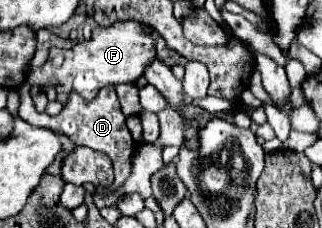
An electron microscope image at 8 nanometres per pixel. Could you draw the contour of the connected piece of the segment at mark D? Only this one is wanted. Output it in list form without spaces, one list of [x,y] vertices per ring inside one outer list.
[[[23,82],[19,88],[17,88],[17,94],[19,94],[19,116],[25,118],[29,124],[33,126],[43,126],[43,128],[51,128],[51,130],[57,130],[57,132],[63,132],[65,136],[69,136],[73,140],[73,144],[77,146],[89,146],[93,150],[99,150],[99,152],[105,152],[111,162],[113,162],[113,170],[115,170],[115,180],[113,184],[109,186],[97,186],[95,192],[103,194],[103,196],[109,196],[113,192],[117,192],[119,186],[125,184],[125,180],[129,178],[131,174],[131,164],[133,164],[133,156],[137,152],[135,148],[135,140],[129,132],[129,128],[125,126],[125,114],[121,112],[121,104],[119,104],[119,98],[115,94],[115,88],[113,86],[105,86],[101,88],[101,92],[91,100],[83,100],[81,96],[77,94],[69,94],[69,100],[63,108],[63,112],[59,116],[49,116],[49,114],[39,114],[33,106],[33,100],[29,96],[29,84]]]

